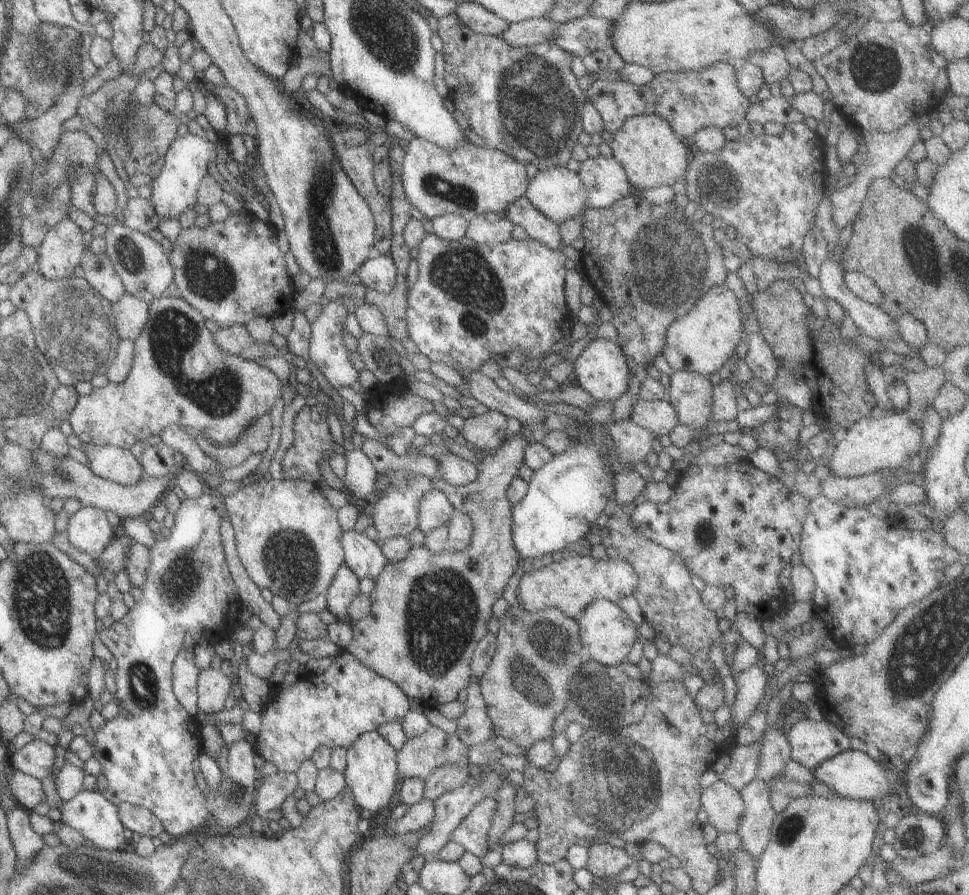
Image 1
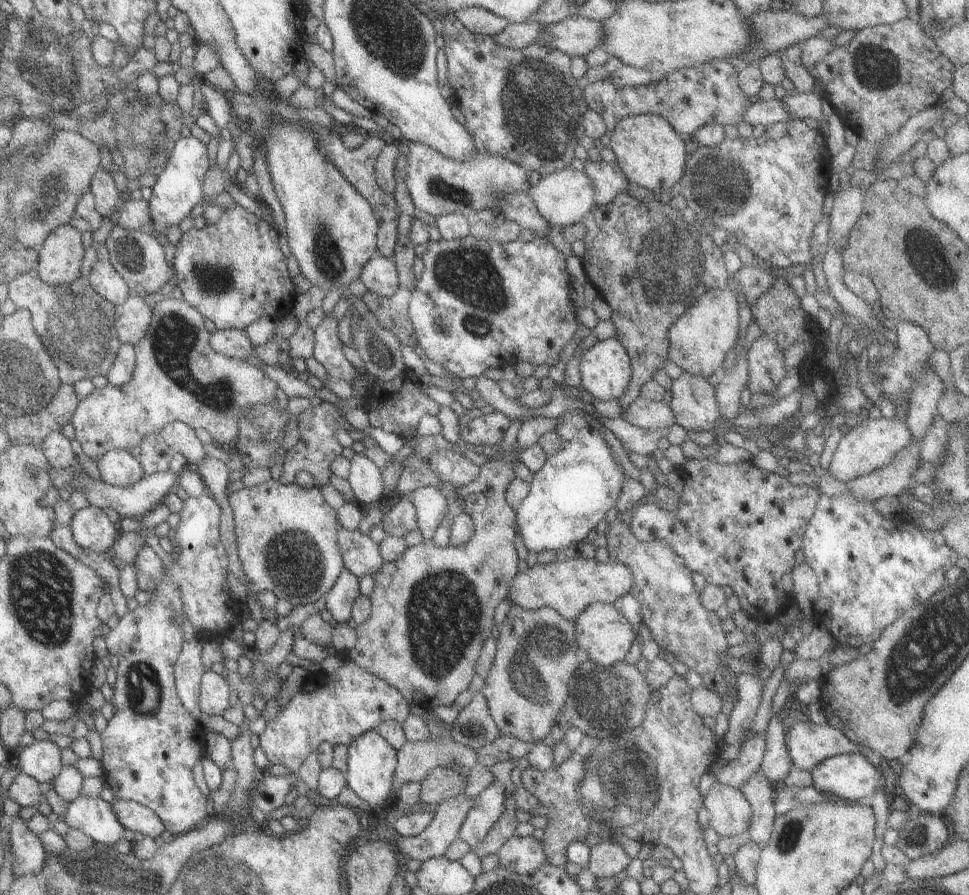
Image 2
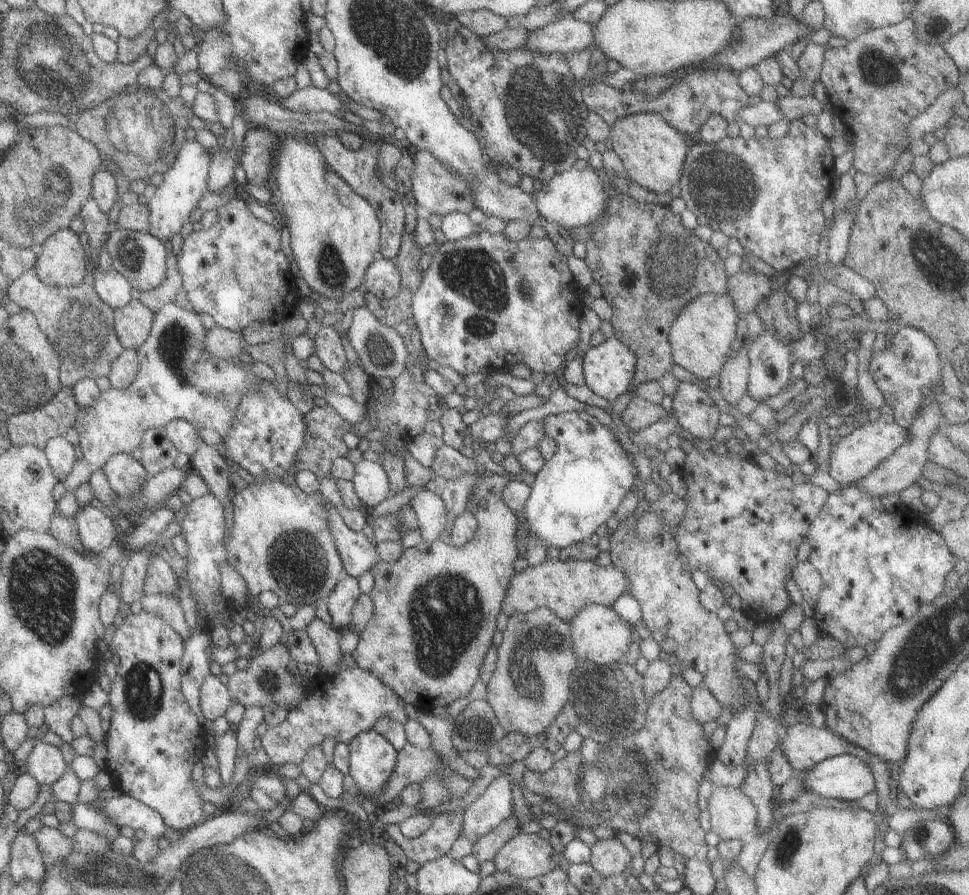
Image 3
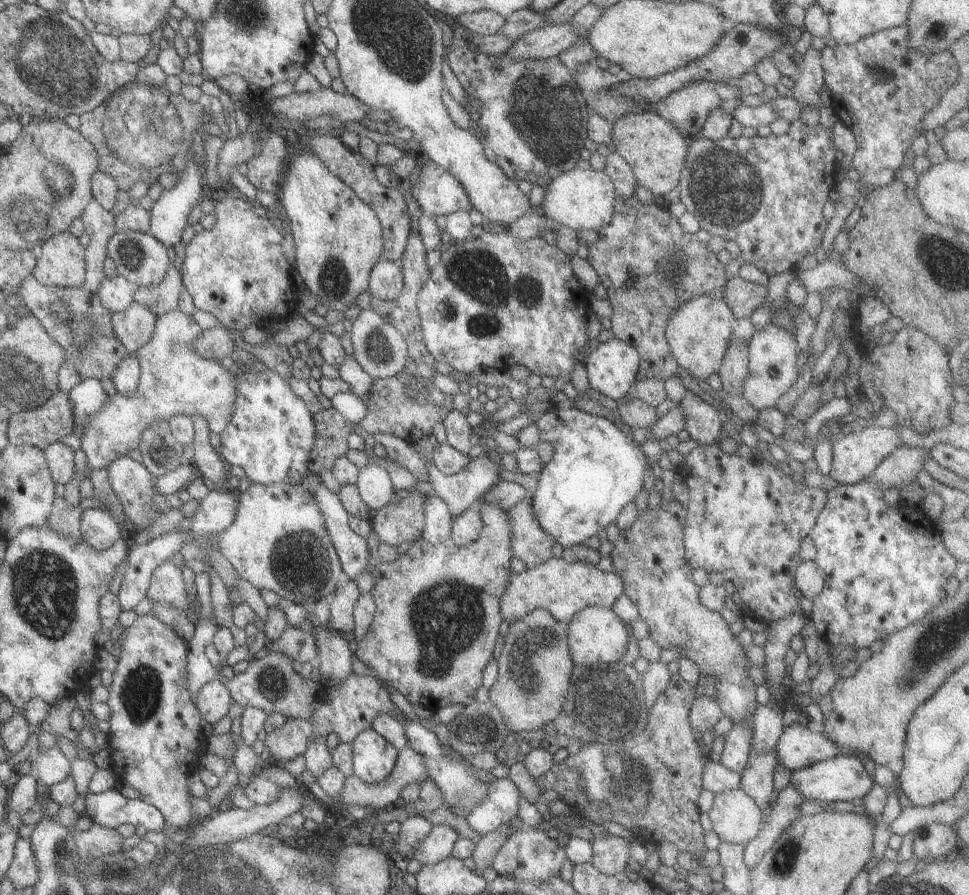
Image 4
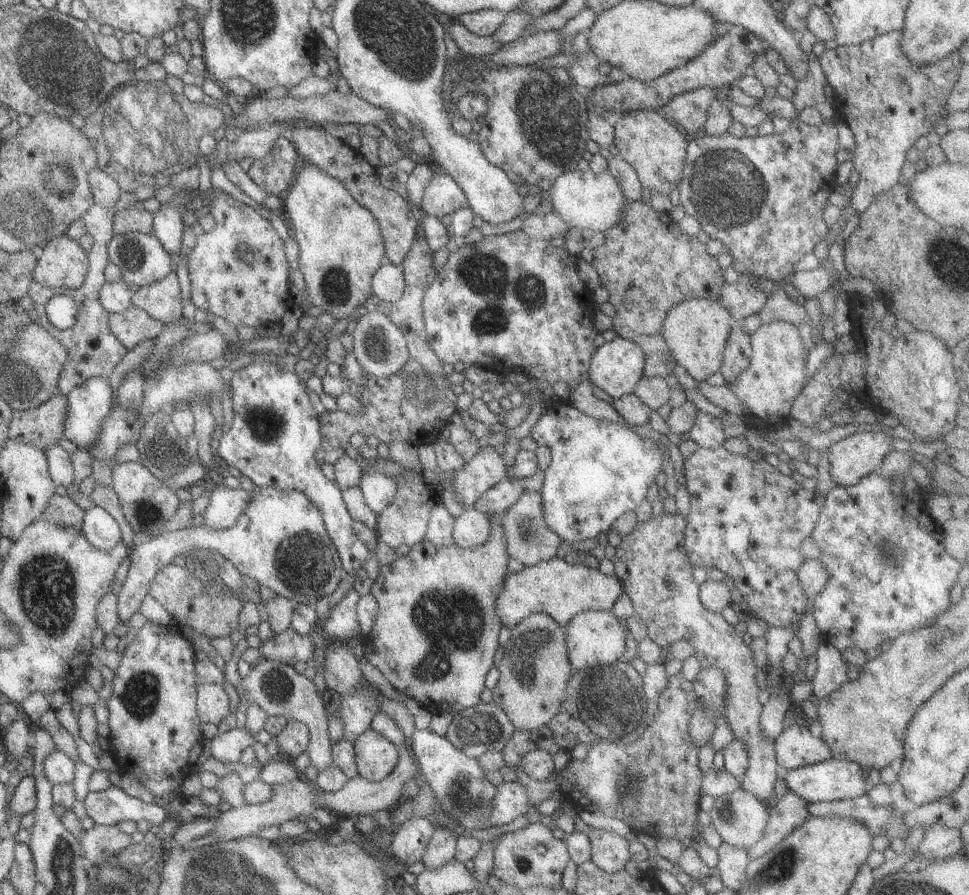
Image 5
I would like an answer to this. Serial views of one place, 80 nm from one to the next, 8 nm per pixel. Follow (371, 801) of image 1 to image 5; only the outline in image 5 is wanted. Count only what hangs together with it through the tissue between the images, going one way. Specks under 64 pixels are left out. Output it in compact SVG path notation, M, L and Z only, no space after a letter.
M367 729L359 736L352 740L354 750L354 761L356 764L356 771L361 778L368 781L378 781L386 777L389 772L393 770L397 759L399 758L397 747L391 744L389 740L383 738L379 733L374 730Z

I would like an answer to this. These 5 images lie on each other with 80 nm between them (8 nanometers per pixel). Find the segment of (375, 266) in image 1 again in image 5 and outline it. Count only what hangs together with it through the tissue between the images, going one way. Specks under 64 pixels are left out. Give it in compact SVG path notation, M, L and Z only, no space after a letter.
M385 257L370 280L372 294L382 303L395 302L404 291L402 266L390 263Z

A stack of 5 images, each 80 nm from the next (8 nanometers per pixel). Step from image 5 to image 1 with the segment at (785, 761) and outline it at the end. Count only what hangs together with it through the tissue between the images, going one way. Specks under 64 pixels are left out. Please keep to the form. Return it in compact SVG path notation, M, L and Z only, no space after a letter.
M802 719L795 722L786 734L790 746L790 759L799 763L801 768L812 771L824 760L850 748L850 740L834 724L821 719L815 722L811 719Z

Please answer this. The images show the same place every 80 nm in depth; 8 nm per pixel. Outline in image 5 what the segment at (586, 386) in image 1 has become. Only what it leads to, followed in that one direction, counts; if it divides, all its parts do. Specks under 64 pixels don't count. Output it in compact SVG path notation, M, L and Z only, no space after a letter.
M615 337L611 341L605 341L602 346L595 349L588 362L587 379L592 386L597 386L611 396L619 398L627 393L634 392L634 386L641 379L644 367L643 351L633 341Z

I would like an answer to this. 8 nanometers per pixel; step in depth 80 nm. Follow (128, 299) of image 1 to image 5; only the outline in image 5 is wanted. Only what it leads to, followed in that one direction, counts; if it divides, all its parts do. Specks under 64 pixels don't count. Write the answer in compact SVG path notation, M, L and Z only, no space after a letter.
M129 305L120 313L108 313L109 332L129 350L138 342L154 339L162 331L162 322L153 320L143 310Z

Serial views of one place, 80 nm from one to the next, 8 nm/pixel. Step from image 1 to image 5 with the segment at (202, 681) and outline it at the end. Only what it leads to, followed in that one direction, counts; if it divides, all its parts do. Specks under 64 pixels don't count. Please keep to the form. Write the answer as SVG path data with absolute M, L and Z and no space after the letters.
M203 683L196 692L196 713L200 722L219 724L228 713L227 694L222 683Z

